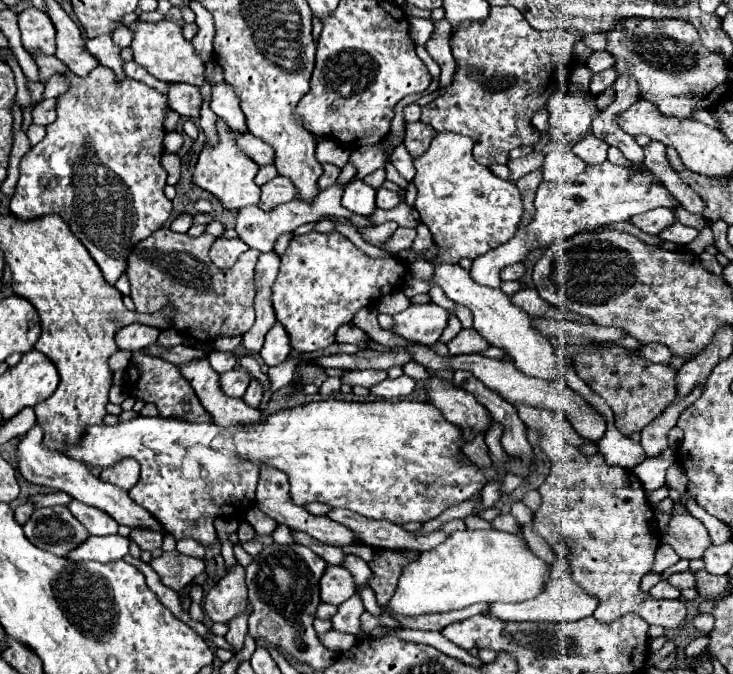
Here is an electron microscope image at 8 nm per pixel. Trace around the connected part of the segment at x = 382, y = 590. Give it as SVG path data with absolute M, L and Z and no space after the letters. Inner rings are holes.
M376 550L374 552L374 558L368 562L368 566L372 568L372 578L368 580L368 584L376 592L376 600L380 606L386 606L390 602L390 598L396 592L398 578L404 566L416 560L418 556L420 552L410 554L402 550Z

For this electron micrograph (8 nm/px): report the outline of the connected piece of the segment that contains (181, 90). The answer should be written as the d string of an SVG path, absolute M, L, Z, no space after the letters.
M168 84L168 104L172 110L186 118L200 118L200 106L204 96L190 84Z

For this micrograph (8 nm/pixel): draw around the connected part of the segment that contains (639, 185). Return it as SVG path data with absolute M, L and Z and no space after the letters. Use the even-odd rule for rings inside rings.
M610 160L594 166L586 166L586 170L580 176L562 180L562 182L540 182L534 208L536 214L530 218L528 224L520 226L518 232L502 246L482 254L474 260L470 276L484 286L498 288L502 284L500 270L506 266L512 266L516 262L526 260L526 256L536 248L546 248L554 242L572 238L574 234L582 230L596 230L606 224L630 220L636 214L654 210L654 208L676 208L680 202L658 182L656 178L644 176L642 172L636 172L626 166L616 166Z

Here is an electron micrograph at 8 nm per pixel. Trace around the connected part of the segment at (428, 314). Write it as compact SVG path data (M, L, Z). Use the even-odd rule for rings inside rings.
M432 302L414 304L394 316L396 320L394 332L408 340L416 340L420 344L430 346L440 338L442 330L448 324L448 318L450 318L450 312Z

